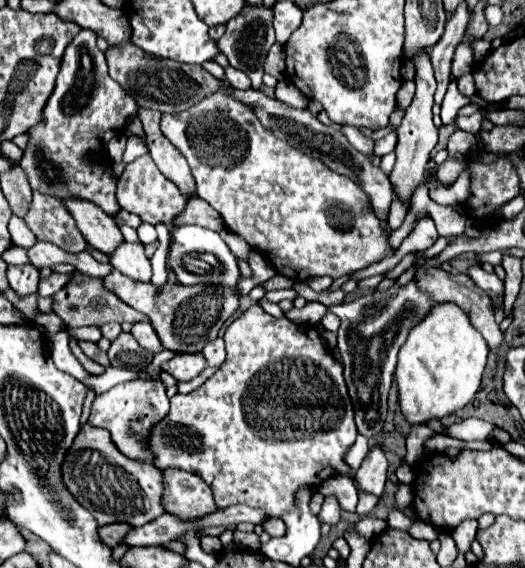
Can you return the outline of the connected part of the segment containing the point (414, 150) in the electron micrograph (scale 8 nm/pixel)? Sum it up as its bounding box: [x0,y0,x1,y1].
[390,53,438,201]

